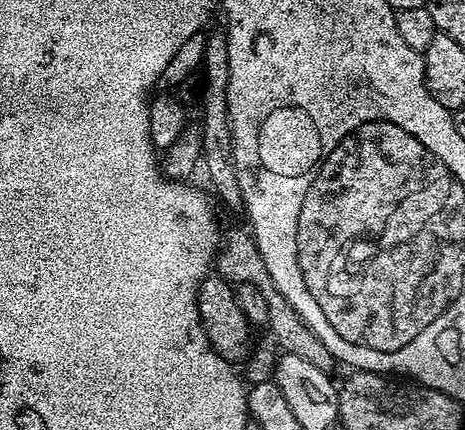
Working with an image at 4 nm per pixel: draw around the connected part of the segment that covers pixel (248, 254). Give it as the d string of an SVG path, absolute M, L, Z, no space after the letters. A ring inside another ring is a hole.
M232 228L223 231L219 252L215 257L215 269L217 275L235 285L250 284L256 286L260 294L263 295L268 305L269 322L266 325L276 340L281 353L298 357L309 362L312 366L317 366L320 370L331 373L333 371L335 358L326 346L316 337L316 334L303 319L293 310L280 290L276 289L276 284L272 282L272 274L268 273L268 268L264 266L264 258L259 252L259 248L254 242L253 235L247 229Z

